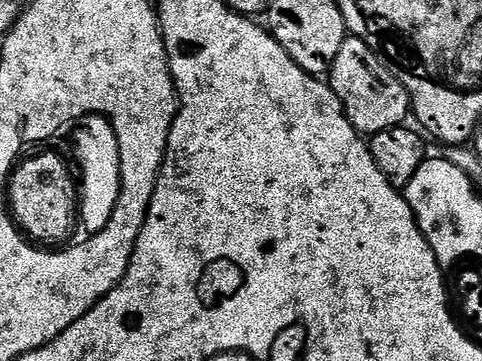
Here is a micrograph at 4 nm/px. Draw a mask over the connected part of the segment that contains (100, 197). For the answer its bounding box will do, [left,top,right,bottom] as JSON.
[74,115,121,235]

